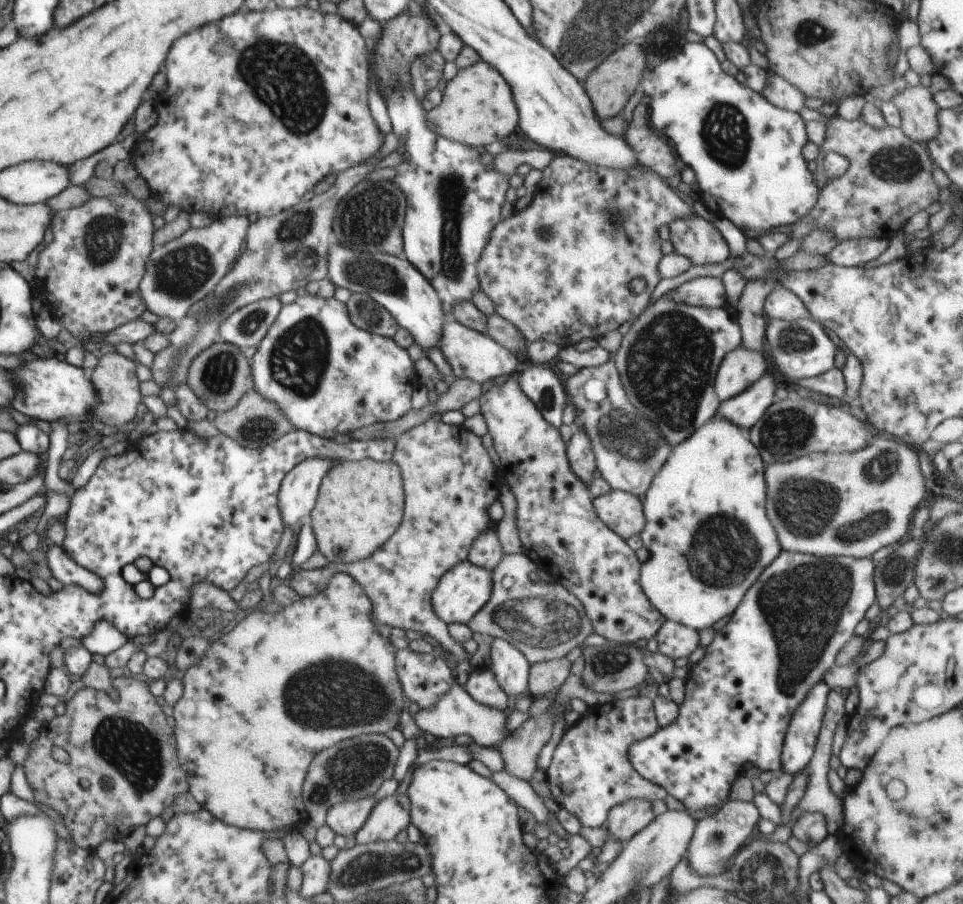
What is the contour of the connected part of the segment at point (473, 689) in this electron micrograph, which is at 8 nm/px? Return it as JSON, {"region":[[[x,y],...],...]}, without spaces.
{"region":[[[472,670],[463,688],[482,704],[505,711],[512,708],[512,699],[500,688],[492,670]]]}

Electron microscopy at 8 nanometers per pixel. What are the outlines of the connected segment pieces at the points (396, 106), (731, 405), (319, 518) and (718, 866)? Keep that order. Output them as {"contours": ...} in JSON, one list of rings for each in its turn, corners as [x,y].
{"contours":[[[[395,85],[395,92],[391,93],[388,99],[386,99],[387,109],[389,112],[389,117],[391,118],[391,123],[393,126],[393,131],[396,136],[401,141],[398,151],[403,154],[403,158],[399,165],[394,168],[398,170],[398,178],[394,180],[398,185],[398,188],[402,190],[405,194],[405,199],[407,202],[407,207],[405,210],[405,223],[402,227],[402,240],[403,240],[403,249],[404,249],[404,258],[408,259],[408,262],[426,277],[426,280],[429,280],[429,283],[434,287],[434,290],[437,292],[438,298],[440,299],[442,310],[445,312],[448,318],[452,318],[453,308],[455,305],[467,302],[473,299],[473,295],[479,290],[479,278],[477,275],[477,264],[482,256],[483,250],[486,248],[488,241],[491,239],[491,232],[494,230],[494,227],[502,220],[502,206],[506,200],[506,192],[509,188],[509,180],[507,175],[501,175],[495,170],[491,171],[480,164],[478,157],[478,151],[476,147],[466,145],[465,143],[459,143],[453,141],[452,139],[447,139],[436,134],[432,129],[427,125],[427,111],[422,104],[422,101],[417,99],[417,96],[413,92],[413,86],[408,89],[403,87],[398,87]]],[[[765,372],[740,394],[721,401],[716,415],[730,419],[739,427],[749,430],[776,400],[776,389],[774,377]]],[[[370,457],[359,461],[342,461],[334,465],[322,479],[314,508],[309,517],[317,540],[317,550],[330,563],[351,563],[368,558],[398,528],[403,517],[405,494],[401,470],[394,461],[377,461]]],[[[729,799],[729,801],[726,802],[726,804],[724,804],[719,811],[712,814],[711,816],[708,816],[707,818],[697,821],[688,851],[686,852],[691,870],[694,869],[696,874],[700,876],[716,876],[722,873],[725,874],[724,872],[726,871],[724,864],[726,864],[732,854],[740,851],[740,848],[744,842],[746,842],[747,838],[756,834],[758,821],[760,818],[761,816],[758,813],[758,808],[753,802]]]]}

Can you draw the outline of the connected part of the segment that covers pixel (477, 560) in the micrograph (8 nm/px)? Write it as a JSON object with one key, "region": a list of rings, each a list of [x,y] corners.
{"region":[[[486,529],[472,541],[467,559],[472,564],[493,572],[503,556],[503,546],[497,532],[494,529]]]}

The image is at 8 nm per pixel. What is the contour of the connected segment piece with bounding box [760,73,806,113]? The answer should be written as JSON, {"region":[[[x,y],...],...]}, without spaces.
{"region":[[[774,73],[769,75],[768,84],[761,90],[760,94],[774,106],[793,113],[802,110],[806,99],[799,88],[786,82],[784,77]]]}

